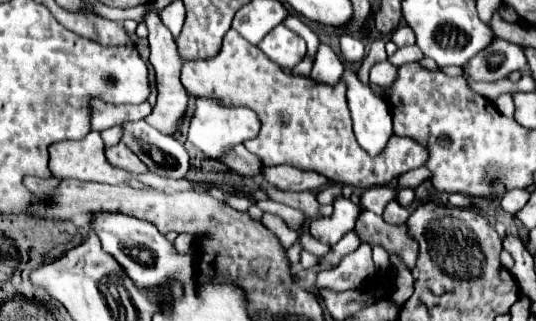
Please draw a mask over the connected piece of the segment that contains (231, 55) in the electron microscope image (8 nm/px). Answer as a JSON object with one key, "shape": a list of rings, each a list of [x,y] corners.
{"shape":[[[235,29],[223,37],[221,51],[211,59],[185,61],[181,83],[193,97],[213,97],[223,103],[245,105],[261,119],[261,131],[255,139],[243,143],[263,165],[293,165],[301,171],[315,171],[331,183],[369,189],[387,185],[391,179],[427,163],[427,149],[415,139],[393,135],[383,155],[367,155],[351,129],[351,115],[345,97],[345,83],[335,87],[313,81],[311,77],[287,75],[271,63],[259,47],[249,45]]]}

